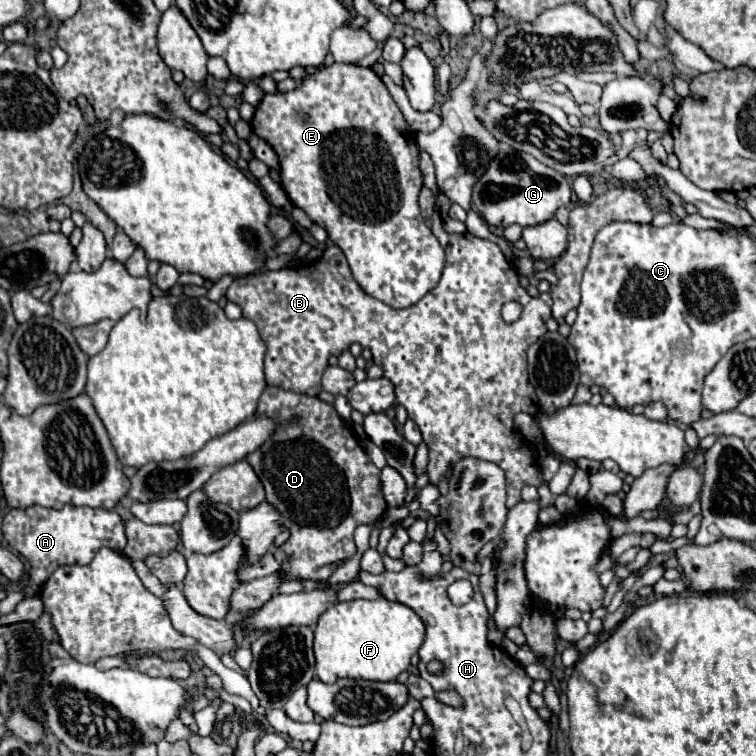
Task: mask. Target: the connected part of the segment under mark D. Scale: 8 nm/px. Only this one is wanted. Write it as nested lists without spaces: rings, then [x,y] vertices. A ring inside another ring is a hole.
[[[268,386],[260,396],[258,414],[260,412],[268,412],[268,416],[276,416],[276,420],[284,420],[284,416],[292,416],[292,412],[300,416],[300,424],[284,424],[284,428],[280,428],[280,432],[264,444],[264,448],[258,448],[252,456],[248,456],[248,462],[266,488],[266,502],[276,506],[276,510],[284,516],[286,528],[290,530],[290,540],[276,550],[276,560],[282,564],[280,572],[288,578],[300,576],[304,580],[326,580],[342,562],[356,554],[356,526],[378,522],[388,508],[380,492],[380,470],[372,464],[350,426],[338,416],[334,406],[318,398]]]

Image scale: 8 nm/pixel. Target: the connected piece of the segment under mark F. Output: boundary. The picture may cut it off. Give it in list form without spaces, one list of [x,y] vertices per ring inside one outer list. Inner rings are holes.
[[[384,598],[378,600],[350,600],[328,608],[316,624],[314,630],[314,656],[316,656],[316,674],[322,682],[334,684],[338,678],[364,678],[376,682],[394,682],[400,672],[408,670],[412,656],[424,642],[424,624],[414,610],[400,602],[390,602]]]

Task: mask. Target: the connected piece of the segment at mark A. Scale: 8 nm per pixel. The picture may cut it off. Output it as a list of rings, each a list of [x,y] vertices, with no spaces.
[[[72,504],[64,506],[62,510],[44,508],[44,506],[30,506],[26,510],[10,510],[4,516],[2,532],[4,532],[4,540],[30,562],[30,580],[22,582],[24,592],[28,596],[32,596],[36,592],[36,588],[40,586],[40,582],[44,582],[56,568],[68,566],[68,564],[90,564],[94,554],[102,546],[108,546],[108,548],[118,550],[118,552],[122,552],[124,546],[126,546],[124,520],[114,510],[110,512],[110,510],[104,510],[104,508],[88,508],[88,506],[72,506]]]

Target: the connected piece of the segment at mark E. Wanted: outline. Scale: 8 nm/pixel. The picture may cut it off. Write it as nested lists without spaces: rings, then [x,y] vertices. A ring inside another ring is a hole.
[[[334,62],[306,76],[298,90],[266,94],[256,106],[252,126],[254,134],[264,138],[278,154],[282,188],[290,202],[326,228],[330,240],[346,254],[352,276],[366,294],[392,308],[408,308],[438,284],[444,268],[444,250],[424,224],[418,206],[422,172],[416,136],[372,68]]]

